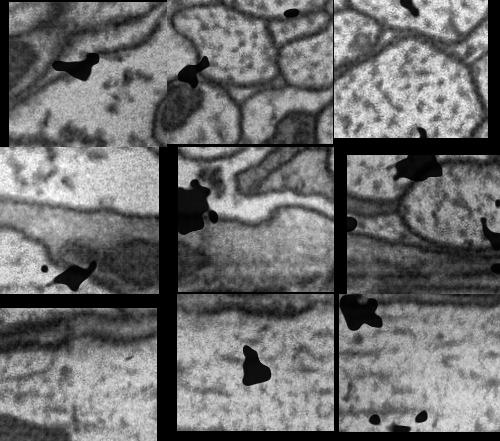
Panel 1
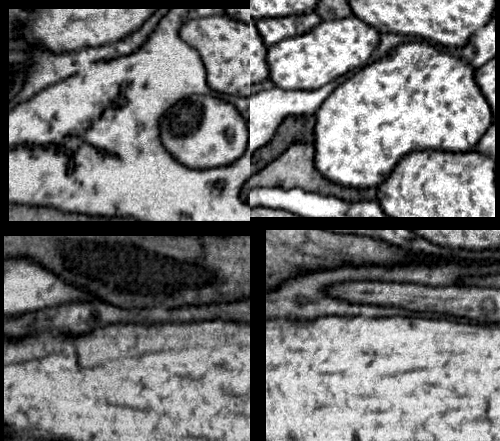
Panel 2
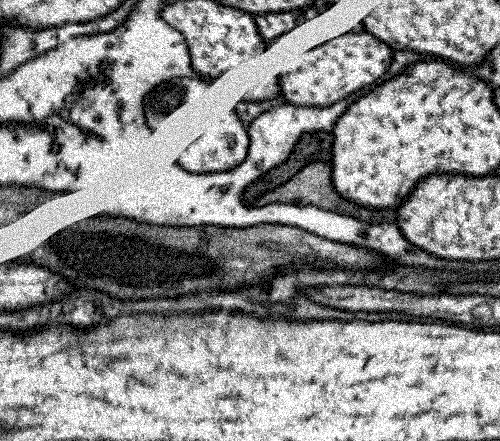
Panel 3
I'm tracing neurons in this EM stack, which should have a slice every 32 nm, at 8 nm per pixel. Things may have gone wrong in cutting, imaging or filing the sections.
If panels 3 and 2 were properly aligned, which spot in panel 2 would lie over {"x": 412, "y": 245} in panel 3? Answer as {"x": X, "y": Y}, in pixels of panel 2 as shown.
{"x": 414, "y": 234}

